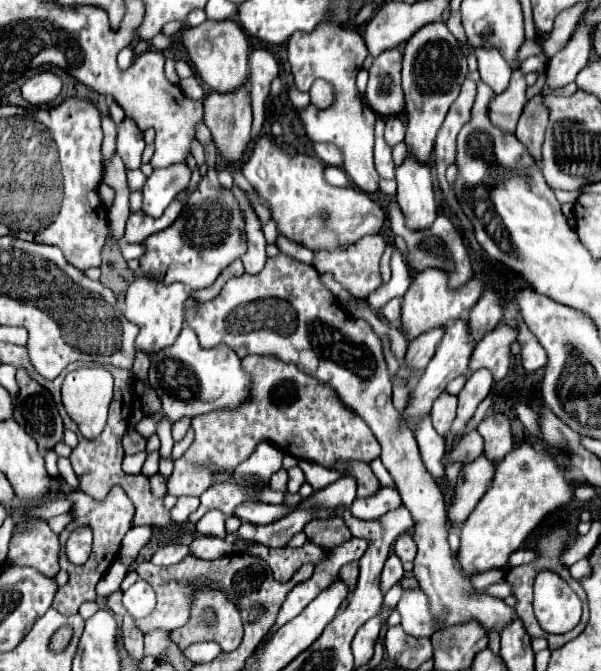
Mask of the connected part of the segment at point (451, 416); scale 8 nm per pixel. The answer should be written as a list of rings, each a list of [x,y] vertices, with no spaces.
[[[441,392],[431,408],[431,422],[437,434],[443,436],[451,428],[451,422],[455,420],[455,410],[457,410],[457,396]]]

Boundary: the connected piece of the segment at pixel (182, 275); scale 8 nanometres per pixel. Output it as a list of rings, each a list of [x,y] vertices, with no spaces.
[[[213,142],[205,146],[207,174],[199,182],[197,190],[185,200],[185,208],[181,216],[163,232],[157,232],[145,240],[145,254],[141,256],[141,274],[155,278],[157,282],[173,284],[181,282],[189,290],[199,290],[203,286],[211,286],[215,278],[221,274],[225,266],[233,260],[241,258],[247,250],[245,234],[243,234],[243,216],[231,194],[231,190],[223,188],[217,182],[217,148]]]

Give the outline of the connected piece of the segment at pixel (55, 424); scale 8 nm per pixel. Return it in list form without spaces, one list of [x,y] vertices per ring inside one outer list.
[[[17,370],[17,382],[19,382],[21,392],[15,398],[15,422],[19,426],[23,426],[23,430],[37,440],[41,452],[53,450],[55,444],[59,444],[63,440],[63,430],[65,428],[63,428],[63,420],[61,420],[61,416],[57,412],[57,406],[55,406],[51,394],[41,384],[31,380],[25,370]]]

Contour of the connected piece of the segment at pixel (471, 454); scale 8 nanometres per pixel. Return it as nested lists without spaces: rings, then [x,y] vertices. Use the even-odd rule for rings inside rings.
[[[471,430],[457,442],[457,446],[449,454],[443,456],[441,462],[443,462],[443,466],[453,464],[453,462],[467,464],[467,462],[473,462],[481,452],[483,452],[483,438],[479,438],[479,434],[475,430]]]

